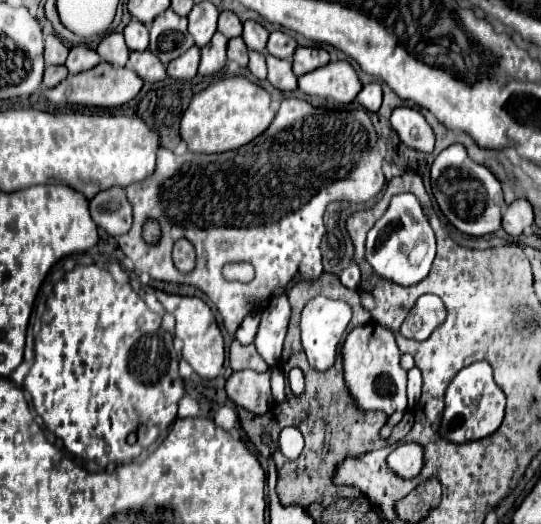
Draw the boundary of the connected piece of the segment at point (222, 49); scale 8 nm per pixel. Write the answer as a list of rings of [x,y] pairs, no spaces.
[[[216,31],[210,45],[202,47],[202,61],[200,61],[200,75],[214,75],[218,71],[222,71],[222,67],[226,65],[226,47],[228,47],[228,39]]]

